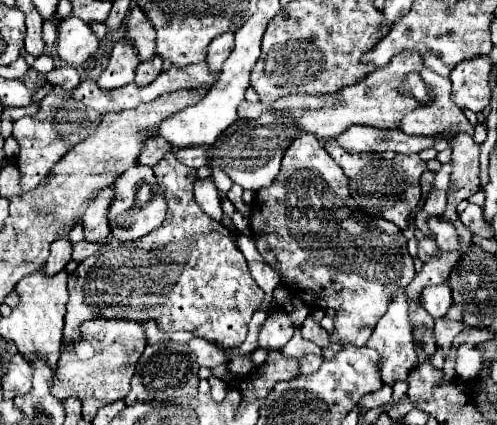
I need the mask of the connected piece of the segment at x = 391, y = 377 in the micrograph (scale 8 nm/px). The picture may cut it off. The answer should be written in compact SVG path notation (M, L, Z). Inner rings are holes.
M404 291L396 293L386 315L378 321L378 325L374 327L372 337L368 339L366 345L380 353L378 369L380 369L380 377L386 385L394 385L396 381L408 379L408 373L418 365L418 353L414 349L414 343L412 343L412 329L410 329L410 321L408 321L408 301L406 301Z

